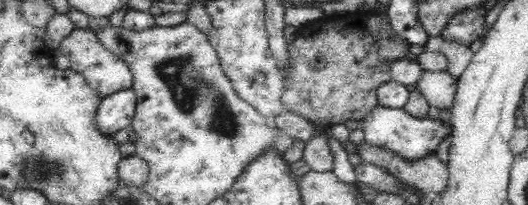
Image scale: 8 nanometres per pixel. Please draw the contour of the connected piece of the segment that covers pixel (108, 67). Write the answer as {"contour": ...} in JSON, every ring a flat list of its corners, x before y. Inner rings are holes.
{"contour":[[76,28,73,33,63,38,59,48,63,54,67,55,70,61,70,69,83,75,88,87,91,87,92,91,95,91,99,97,104,98,105,96,110,96,111,93,132,87,133,76,131,70,125,65,123,60,104,47,95,32,89,29]]}

